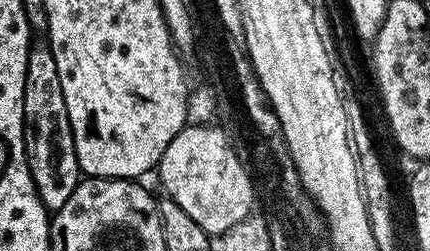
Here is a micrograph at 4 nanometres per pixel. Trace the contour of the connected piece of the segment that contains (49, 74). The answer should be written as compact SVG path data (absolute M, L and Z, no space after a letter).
M42 41L33 44L29 51L22 112L25 115L26 156L38 197L47 210L58 210L75 191L80 181L80 172L71 123L68 121L67 105L60 86L60 75L56 70L55 55L51 52L49 44Z

